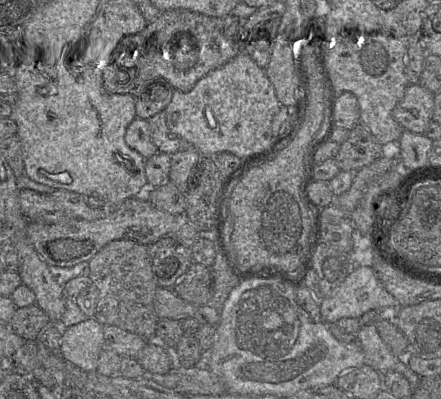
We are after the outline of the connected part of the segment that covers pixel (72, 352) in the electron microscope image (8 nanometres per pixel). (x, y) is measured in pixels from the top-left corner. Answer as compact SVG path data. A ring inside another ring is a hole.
M90 317L63 329L58 352L69 363L94 373L104 342L103 324Z

